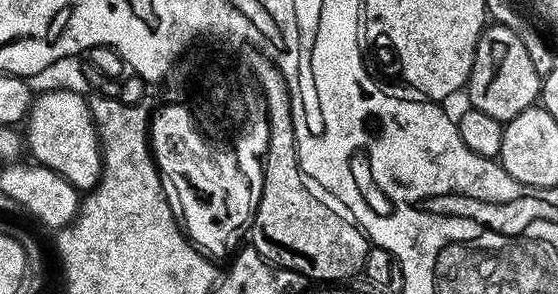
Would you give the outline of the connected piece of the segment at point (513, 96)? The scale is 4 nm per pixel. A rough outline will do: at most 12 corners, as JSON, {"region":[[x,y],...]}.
{"region":[[500,24],[478,34],[470,108],[506,123],[536,104],[541,73]]}

